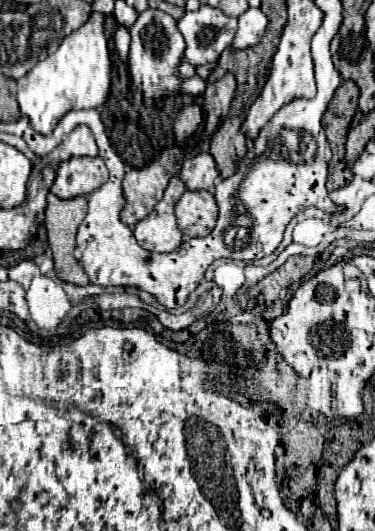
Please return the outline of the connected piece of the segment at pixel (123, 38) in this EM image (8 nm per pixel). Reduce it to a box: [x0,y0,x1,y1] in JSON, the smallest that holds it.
[113,26,131,63]

